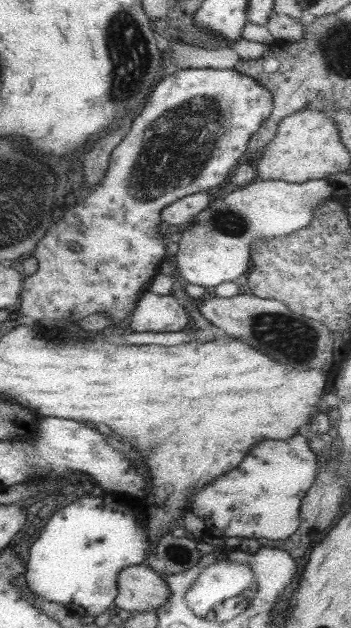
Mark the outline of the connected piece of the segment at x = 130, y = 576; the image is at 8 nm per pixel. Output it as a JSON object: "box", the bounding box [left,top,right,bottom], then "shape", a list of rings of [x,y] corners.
{"box":[115,564,168,612],"shape":[[[146,564],[125,566],[115,574],[118,609],[131,612],[156,611],[168,598],[167,583]]]}

